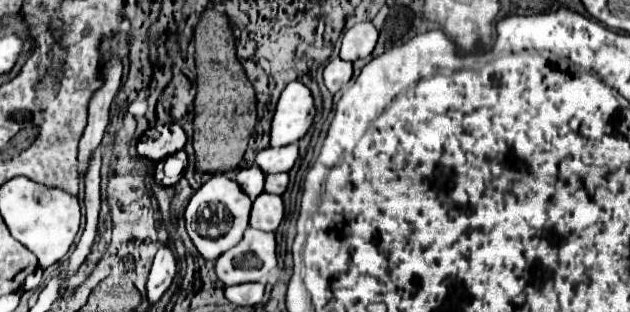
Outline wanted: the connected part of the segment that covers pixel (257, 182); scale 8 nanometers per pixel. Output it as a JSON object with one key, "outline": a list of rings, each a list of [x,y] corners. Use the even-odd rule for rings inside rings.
{"outline":[[[252,165],[252,167],[242,169],[236,175],[236,181],[250,199],[256,199],[264,191],[264,177],[266,177],[264,171],[258,165]]]}

